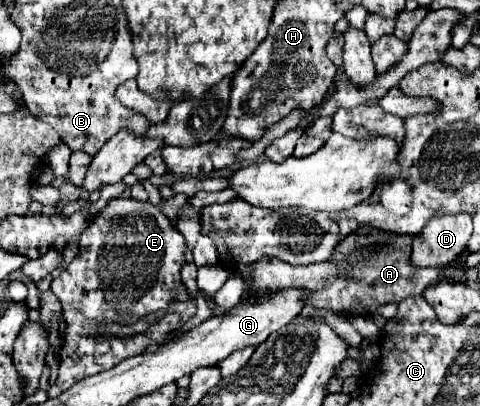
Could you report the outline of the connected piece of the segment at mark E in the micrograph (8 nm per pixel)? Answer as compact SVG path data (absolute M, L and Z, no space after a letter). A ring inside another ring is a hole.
M114 198L106 204L106 208L88 224L88 228L80 234L80 252L78 256L60 272L58 278L52 280L52 292L62 300L64 318L66 318L66 338L60 352L60 372L56 384L62 390L68 390L76 382L84 380L86 376L104 372L118 362L138 356L144 352L148 344L164 344L166 334L180 328L186 320L196 314L196 304L190 300L182 300L180 304L172 304L172 300L180 298L182 292L172 292L174 288L182 286L180 268L184 264L184 250L186 242L184 236L174 228L174 224L162 214L162 210L150 202L140 202L134 198ZM166 308L166 316L154 324L148 332L132 338L116 338L116 340L92 340L92 332L100 332L102 320L112 320L118 324L132 324L140 320L148 312L156 312Z

